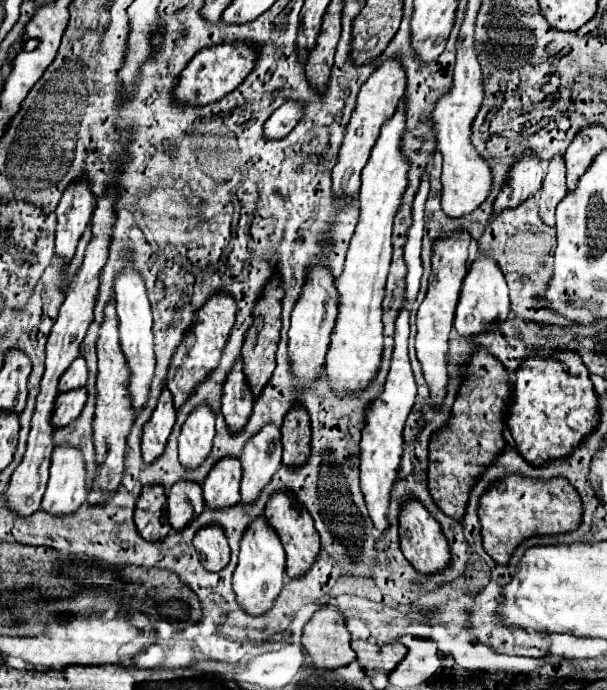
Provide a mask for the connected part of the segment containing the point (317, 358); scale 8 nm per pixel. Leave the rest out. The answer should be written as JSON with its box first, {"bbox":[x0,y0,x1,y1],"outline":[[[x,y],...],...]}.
{"bbox":[288,261,338,387],"outline":[[[318,261],[306,273],[306,283],[294,305],[292,327],[288,331],[288,355],[292,361],[292,373],[298,377],[298,387],[306,387],[314,377],[318,377],[318,369],[324,365],[336,317],[338,317],[338,291],[334,285],[334,277],[330,269],[322,261]]]}

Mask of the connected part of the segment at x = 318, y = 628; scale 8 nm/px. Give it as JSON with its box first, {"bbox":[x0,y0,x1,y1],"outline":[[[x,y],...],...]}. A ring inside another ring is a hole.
{"bbox":[302,605,356,669],"outline":[[[330,605],[320,607],[304,625],[302,645],[316,667],[338,669],[356,659],[350,649],[350,633],[344,625],[344,615]]]}

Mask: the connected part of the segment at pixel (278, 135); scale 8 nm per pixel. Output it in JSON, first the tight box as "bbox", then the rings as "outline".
{"bbox":[264,103,302,139],"outline":[[[284,103],[280,109],[276,109],[264,123],[264,139],[282,139],[286,137],[298,119],[302,117],[302,105],[300,103]]]}

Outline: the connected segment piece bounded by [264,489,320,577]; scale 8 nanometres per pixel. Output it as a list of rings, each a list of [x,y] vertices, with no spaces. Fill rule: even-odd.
[[[284,489],[270,495],[264,513],[268,517],[268,523],[276,529],[276,533],[280,535],[280,541],[284,545],[286,573],[290,577],[298,577],[298,575],[306,573],[306,569],[310,569],[310,565],[314,563],[314,557],[320,551],[320,537],[318,537],[318,531],[314,527],[314,521],[310,519],[310,513],[306,509],[298,509],[296,501]]]

